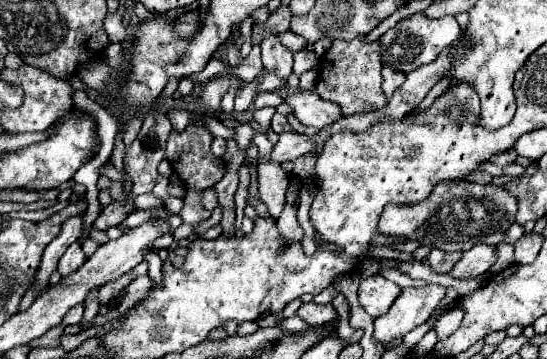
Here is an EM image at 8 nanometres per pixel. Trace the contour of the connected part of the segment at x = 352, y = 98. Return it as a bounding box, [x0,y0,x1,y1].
[315,36,387,116]

